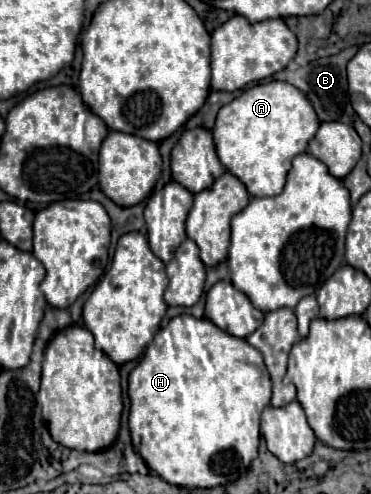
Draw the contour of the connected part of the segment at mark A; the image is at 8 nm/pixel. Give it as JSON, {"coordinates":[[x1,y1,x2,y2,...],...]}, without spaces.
{"coordinates":[[266,82,244,90,230,104,222,106,212,130,216,154,222,166,232,172,250,196,278,196,292,168,292,158,304,154,320,122,308,98,288,82]]}

